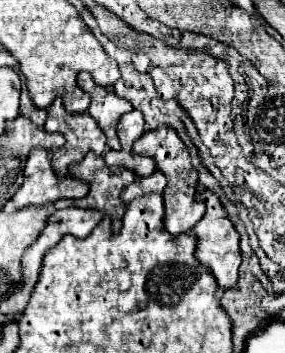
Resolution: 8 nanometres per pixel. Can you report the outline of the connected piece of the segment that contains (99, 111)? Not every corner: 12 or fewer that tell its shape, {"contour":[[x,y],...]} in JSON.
{"contour":[[81,72],[77,84],[91,96],[87,114],[105,132],[107,146],[119,150],[119,116],[131,112],[127,100],[97,86]]}

